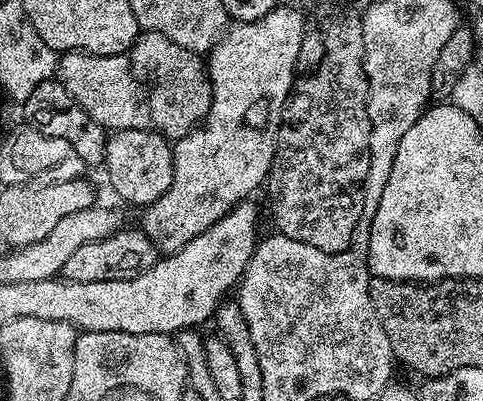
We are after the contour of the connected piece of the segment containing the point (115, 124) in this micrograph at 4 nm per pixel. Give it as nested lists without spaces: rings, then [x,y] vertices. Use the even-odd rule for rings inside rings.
[[[69,51],[58,60],[56,76],[63,87],[107,131],[147,129],[153,124],[149,98],[142,82],[133,74],[133,64],[125,55],[95,55]]]

